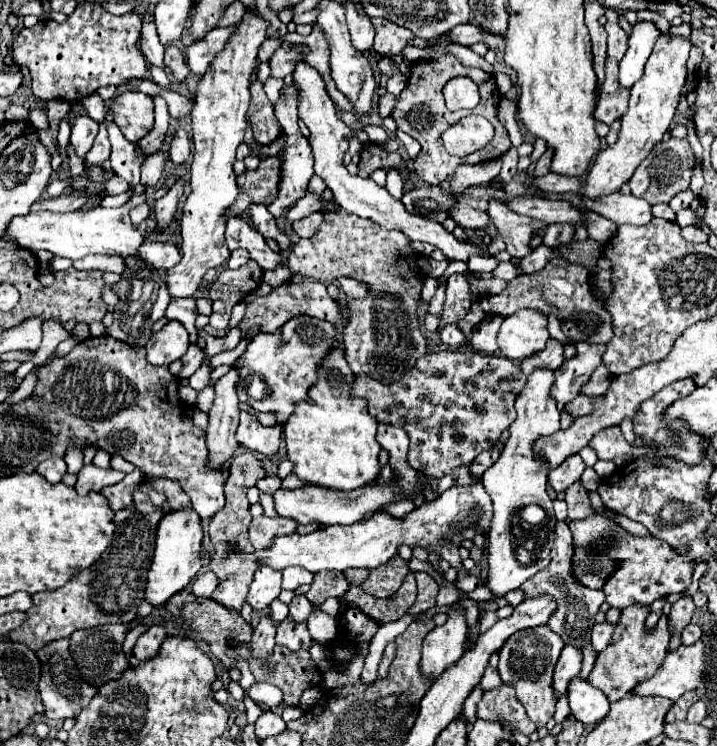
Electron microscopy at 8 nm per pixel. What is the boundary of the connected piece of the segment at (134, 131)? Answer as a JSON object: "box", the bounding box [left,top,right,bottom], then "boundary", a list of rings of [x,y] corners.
{"box":[110,90,154,142],"boundary":[[[126,90],[126,92],[122,92],[120,96],[116,96],[116,98],[112,100],[110,108],[112,108],[114,114],[116,114],[116,118],[114,118],[116,126],[122,130],[122,134],[124,134],[130,142],[138,142],[138,140],[140,140],[144,134],[148,134],[148,132],[152,130],[152,126],[154,126],[154,102],[152,102],[152,98],[150,98],[148,94],[144,94],[144,92],[140,92],[140,90]]]}

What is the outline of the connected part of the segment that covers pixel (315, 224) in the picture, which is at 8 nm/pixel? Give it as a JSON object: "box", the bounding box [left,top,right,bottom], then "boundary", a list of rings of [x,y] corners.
{"box":[292,212,322,238],"boundary":[[[314,212],[312,216],[306,216],[306,218],[298,220],[298,222],[294,222],[294,224],[292,224],[292,230],[294,230],[300,238],[310,238],[310,236],[314,236],[314,234],[318,232],[320,222],[322,222],[322,214]]]}

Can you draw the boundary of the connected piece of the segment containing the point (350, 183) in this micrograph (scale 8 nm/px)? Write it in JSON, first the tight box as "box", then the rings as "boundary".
{"box":[292,60,484,262],"boundary":[[[300,60],[296,64],[294,72],[292,72],[292,78],[294,78],[294,84],[298,88],[298,96],[300,96],[300,100],[298,100],[300,118],[306,122],[306,126],[310,130],[310,146],[312,146],[312,154],[314,154],[314,174],[318,174],[326,182],[326,186],[332,190],[334,200],[336,200],[338,206],[342,206],[346,212],[358,214],[362,218],[370,218],[370,220],[378,222],[384,228],[400,230],[410,240],[428,242],[428,244],[440,248],[448,260],[468,262],[470,256],[484,256],[484,250],[482,250],[480,244],[476,244],[472,240],[458,240],[440,222],[434,222],[434,220],[410,214],[400,200],[392,198],[388,194],[388,190],[380,188],[372,178],[364,180],[360,176],[352,176],[342,166],[342,158],[344,158],[344,154],[348,150],[348,140],[354,136],[354,132],[352,132],[352,128],[348,128],[340,120],[340,114],[338,114],[334,102],[330,100],[330,96],[328,96],[328,92],[324,88],[322,76],[316,72],[316,68],[312,68],[310,64]]]}

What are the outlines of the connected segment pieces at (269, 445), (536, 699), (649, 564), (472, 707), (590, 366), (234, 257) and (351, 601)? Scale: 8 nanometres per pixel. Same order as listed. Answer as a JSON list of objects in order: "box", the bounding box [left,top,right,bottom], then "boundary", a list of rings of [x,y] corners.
[{"box":[236,412,282,456],"boundary":[[[248,412],[240,414],[236,440],[258,454],[264,454],[264,456],[276,454],[280,446],[280,434],[282,434],[280,424],[268,428],[268,426],[262,426],[254,414],[248,414]]]},{"box":[498,626,564,728],"boundary":[[[540,626],[516,632],[516,636],[510,636],[498,652],[500,654],[498,674],[502,682],[516,690],[516,698],[522,702],[528,718],[536,724],[536,728],[546,726],[546,722],[554,716],[558,696],[556,692],[552,692],[552,676],[562,646],[564,642],[560,640],[560,636],[556,636],[548,626]]]},{"box":[568,512,692,610],"boundary":[[[594,512],[592,516],[588,516],[588,520],[574,520],[568,526],[578,548],[586,548],[592,554],[600,554],[606,558],[616,558],[616,572],[604,582],[602,588],[606,594],[606,602],[612,608],[624,610],[632,604],[650,606],[654,600],[684,592],[690,586],[692,564],[678,556],[664,540],[658,540],[654,536],[634,536],[604,512]]]},{"box":[462,686,482,726],"boundary":[[[476,686],[476,688],[470,692],[470,696],[466,698],[466,702],[464,702],[462,716],[464,716],[464,720],[466,720],[468,726],[472,726],[474,720],[476,720],[476,704],[480,702],[480,696],[482,696],[482,688]]]},{"box":[552,342,605,410],"boundary":[[[578,342],[576,356],[564,360],[564,364],[554,370],[556,382],[552,388],[552,396],[556,398],[560,410],[580,394],[582,386],[590,380],[592,372],[602,364],[602,354],[605,350],[605,344]]]},{"box":[228,250,250,268],"boundary":[[[234,250],[232,254],[230,254],[230,258],[228,258],[228,268],[240,268],[242,264],[246,264],[250,260],[250,256],[248,256],[248,252],[246,250]]]},{"box":[342,570,416,624],"boundary":[[[346,570],[344,572],[350,588],[348,592],[342,596],[342,602],[362,610],[364,614],[368,614],[372,620],[376,620],[378,624],[388,624],[394,622],[398,618],[402,618],[406,614],[406,610],[414,604],[416,600],[416,582],[414,582],[414,572],[410,572],[404,580],[404,584],[398,588],[398,592],[392,594],[392,598],[376,598],[376,596],[368,596],[368,592],[360,590],[360,584],[368,578],[368,570]]]}]

